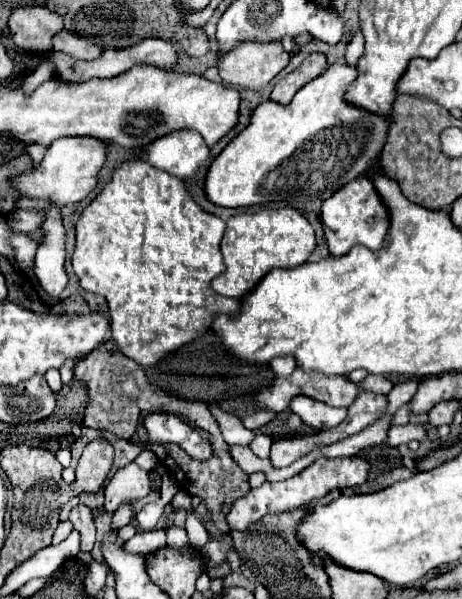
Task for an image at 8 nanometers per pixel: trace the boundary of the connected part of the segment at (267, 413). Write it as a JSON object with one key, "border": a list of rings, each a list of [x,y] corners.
{"border":[[[265,408],[265,410],[257,410],[257,412],[253,412],[251,416],[245,416],[245,418],[243,418],[243,424],[245,424],[249,430],[257,430],[257,428],[269,424],[273,418],[277,418],[277,412]]]}

